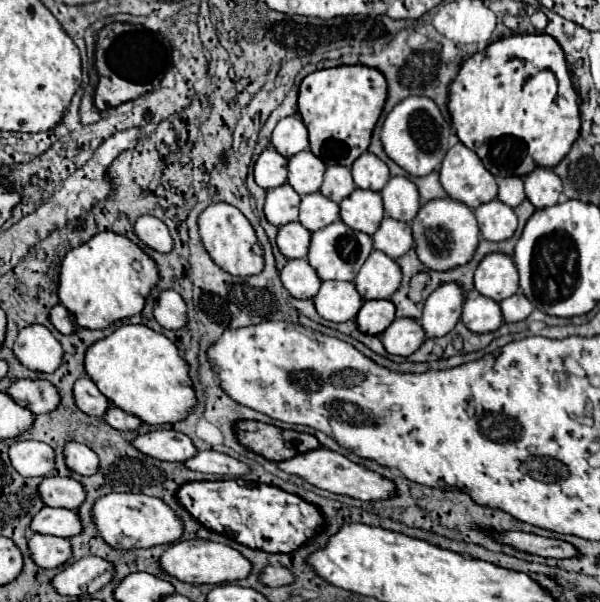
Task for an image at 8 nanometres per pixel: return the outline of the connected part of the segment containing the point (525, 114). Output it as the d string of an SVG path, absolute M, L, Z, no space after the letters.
M516 34L510 38L500 38L496 42L492 42L486 50L476 52L474 56L470 56L458 76L454 78L454 82L450 84L450 96L448 96L448 112L450 112L450 120L452 120L452 128L456 132L456 136L460 138L462 144L466 144L466 148L470 148L472 152L478 154L478 158L482 160L482 164L486 166L486 170L494 176L526 176L530 174L534 168L554 168L570 150L570 146L574 144L574 140L578 138L580 132L580 112L578 112L578 94L572 86L570 80L570 72L566 66L566 58L562 48L558 46L558 42L548 36L548 34Z

